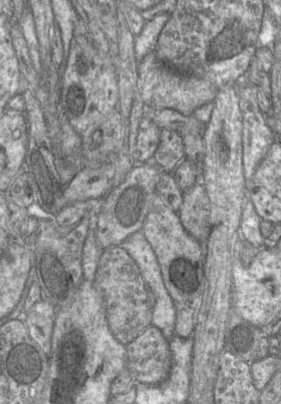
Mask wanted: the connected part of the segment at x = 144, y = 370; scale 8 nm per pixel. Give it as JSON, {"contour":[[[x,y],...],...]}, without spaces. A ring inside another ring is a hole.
{"contour":[[[153,325],[126,345],[126,369],[135,382],[162,384],[169,377],[171,366],[169,341]]]}

